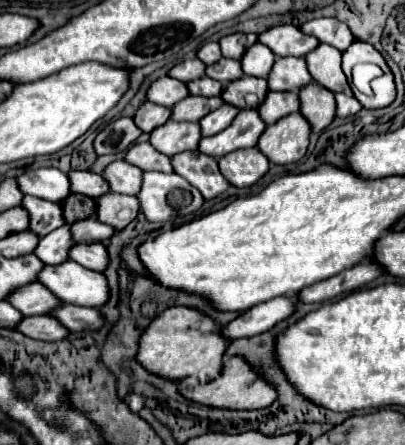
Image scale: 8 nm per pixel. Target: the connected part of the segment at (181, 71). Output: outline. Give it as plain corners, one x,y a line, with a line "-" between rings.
198,58
178,62
176,66
172,66
172,68
168,70
168,76
176,78
176,80
180,80
180,82
190,82
190,80
202,78
204,74
206,74
206,64
200,62

